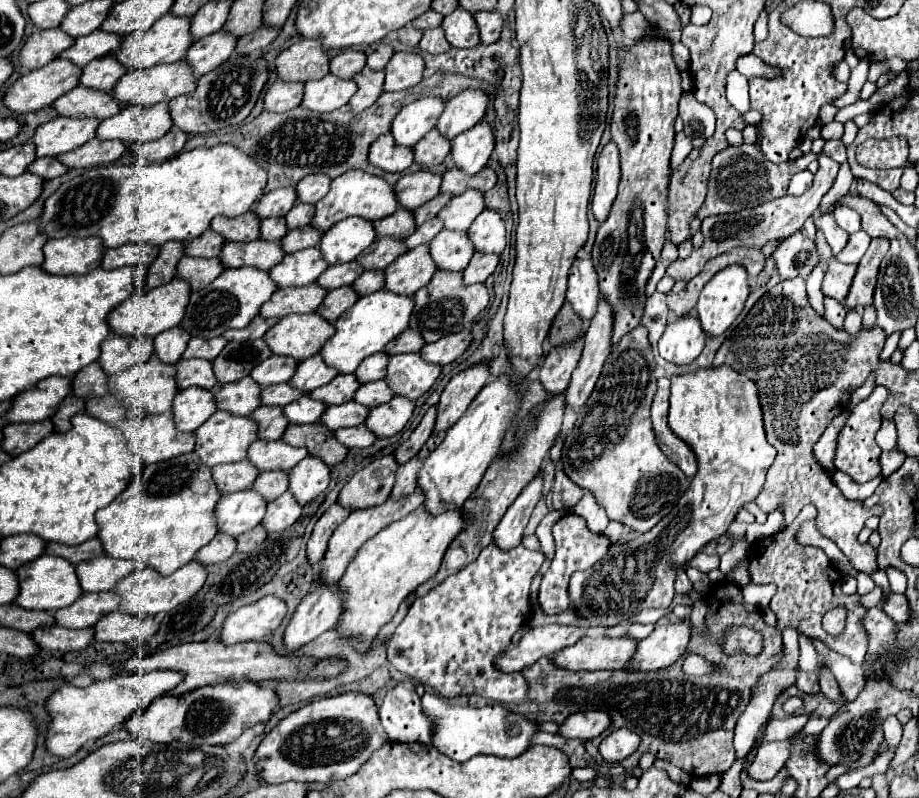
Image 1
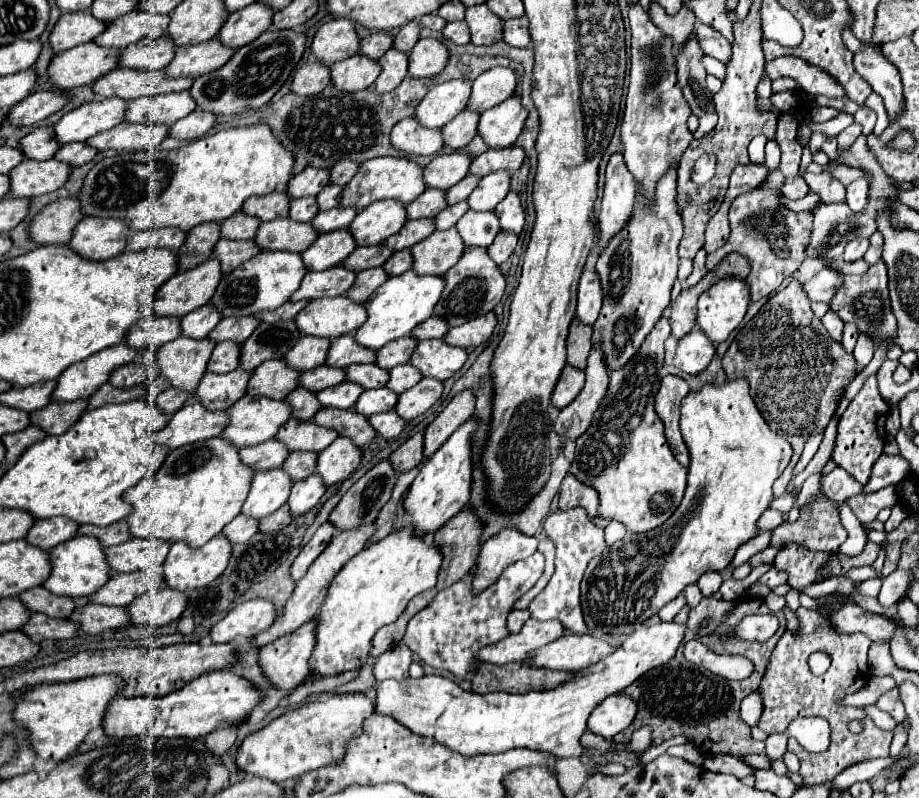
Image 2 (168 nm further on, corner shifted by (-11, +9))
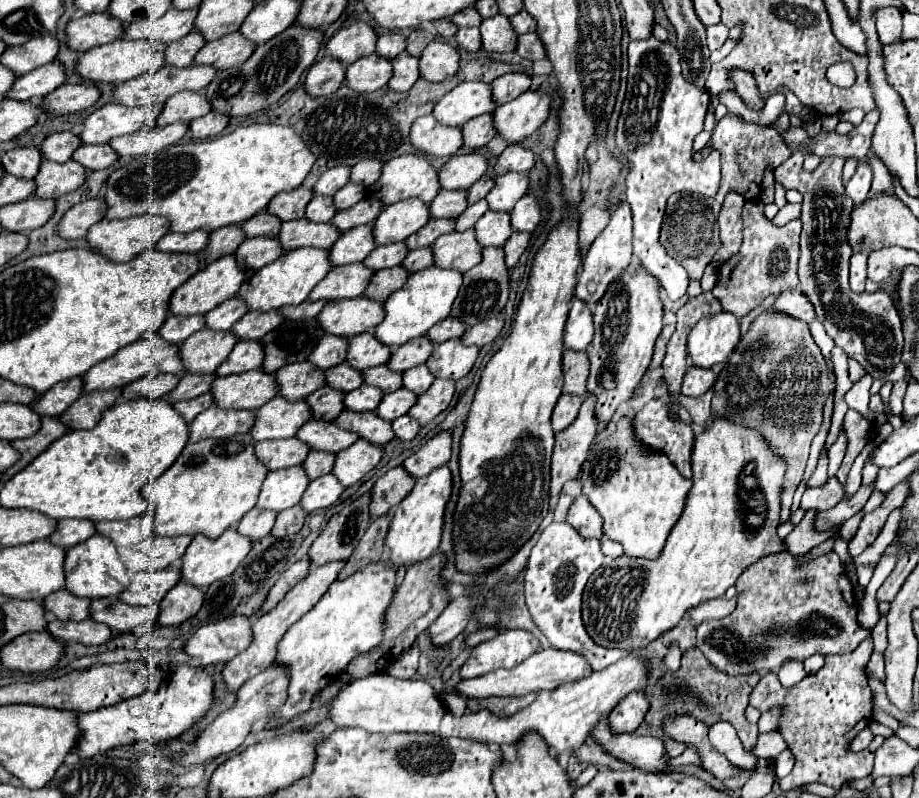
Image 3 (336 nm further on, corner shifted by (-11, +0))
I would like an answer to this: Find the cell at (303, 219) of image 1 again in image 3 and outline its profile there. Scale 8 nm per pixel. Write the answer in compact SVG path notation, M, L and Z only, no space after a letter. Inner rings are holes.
M348 182L344 188L340 188L334 196L334 208L336 210L346 210L352 208L354 204L358 204L364 198L364 186L356 186L352 182Z

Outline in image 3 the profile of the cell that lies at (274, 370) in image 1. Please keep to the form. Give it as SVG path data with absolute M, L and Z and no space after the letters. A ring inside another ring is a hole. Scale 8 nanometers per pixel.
M324 334L314 350L308 354L308 362L314 364L316 368L320 370L326 370L326 368L332 368L336 364L342 364L344 362L344 354L348 350L348 340L344 338L332 338L330 334Z

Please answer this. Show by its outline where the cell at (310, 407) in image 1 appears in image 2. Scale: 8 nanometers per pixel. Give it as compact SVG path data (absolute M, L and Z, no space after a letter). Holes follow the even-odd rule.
M342 383L342 385L336 385L336 387L328 387L324 391L318 391L316 397L318 401L324 405L324 407L338 407L338 409L350 409L356 405L360 393L364 391L362 385L356 385L356 383Z

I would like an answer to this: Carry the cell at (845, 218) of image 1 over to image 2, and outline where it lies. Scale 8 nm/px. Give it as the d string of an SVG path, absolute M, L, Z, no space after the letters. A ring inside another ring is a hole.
M852 181L846 187L846 203L854 213L860 213L868 205L868 181Z

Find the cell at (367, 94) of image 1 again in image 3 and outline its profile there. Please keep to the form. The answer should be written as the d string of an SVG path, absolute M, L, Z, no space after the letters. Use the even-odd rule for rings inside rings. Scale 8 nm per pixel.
M406 52L396 56L390 64L394 68L394 74L392 74L390 82L388 82L388 90L406 92L420 78L420 74L418 74L418 58L414 58L414 56L406 54Z

